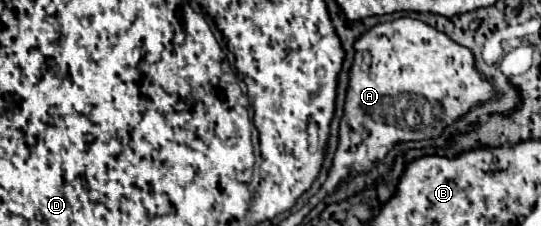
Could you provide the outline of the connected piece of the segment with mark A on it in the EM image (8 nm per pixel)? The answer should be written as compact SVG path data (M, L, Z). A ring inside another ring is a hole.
M405 16L373 26L355 42L355 50L345 116L341 120L341 142L329 180L321 188L327 194L347 180L353 168L357 174L365 174L401 142L439 138L449 124L469 110L499 96L495 82L475 68L475 56L469 48L415 18Z

